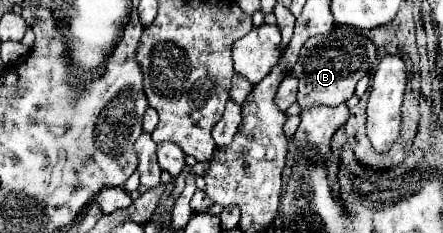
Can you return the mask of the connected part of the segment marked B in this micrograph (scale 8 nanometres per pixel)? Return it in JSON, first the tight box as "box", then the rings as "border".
{"box":[291,25,375,109],"border":[[[337,25],[327,35],[311,37],[301,47],[297,65],[291,71],[299,79],[297,103],[301,105],[301,109],[311,109],[317,105],[335,107],[345,103],[355,93],[357,81],[365,73],[369,73],[373,61],[375,61],[375,45],[353,27]]]}

